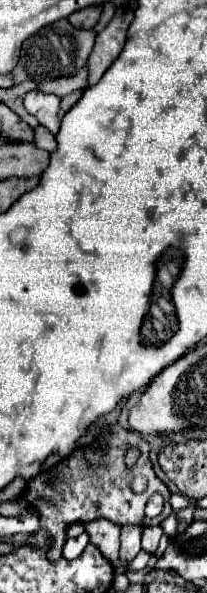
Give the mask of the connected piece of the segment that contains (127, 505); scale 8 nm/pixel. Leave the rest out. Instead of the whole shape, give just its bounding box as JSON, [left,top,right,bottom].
[24,424,172,560]

